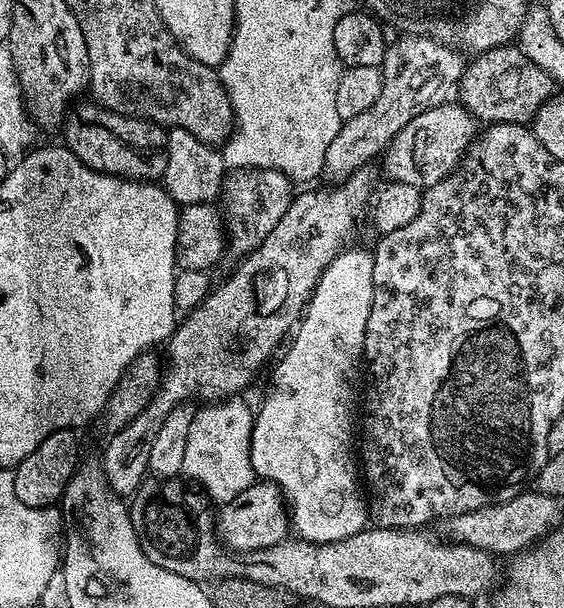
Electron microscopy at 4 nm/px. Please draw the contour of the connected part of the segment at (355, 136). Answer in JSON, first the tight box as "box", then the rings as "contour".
{"box":[322,36,464,184],"contour":[[[402,36],[399,39],[399,42],[389,43],[386,57],[382,60],[382,88],[376,104],[360,116],[343,121],[342,131],[328,148],[322,174],[330,177],[331,183],[340,184],[348,180],[348,176],[360,167],[373,163],[374,157],[385,155],[390,141],[402,128],[412,124],[420,112],[441,106],[455,93],[464,69],[464,58],[459,51],[421,36]]]}

